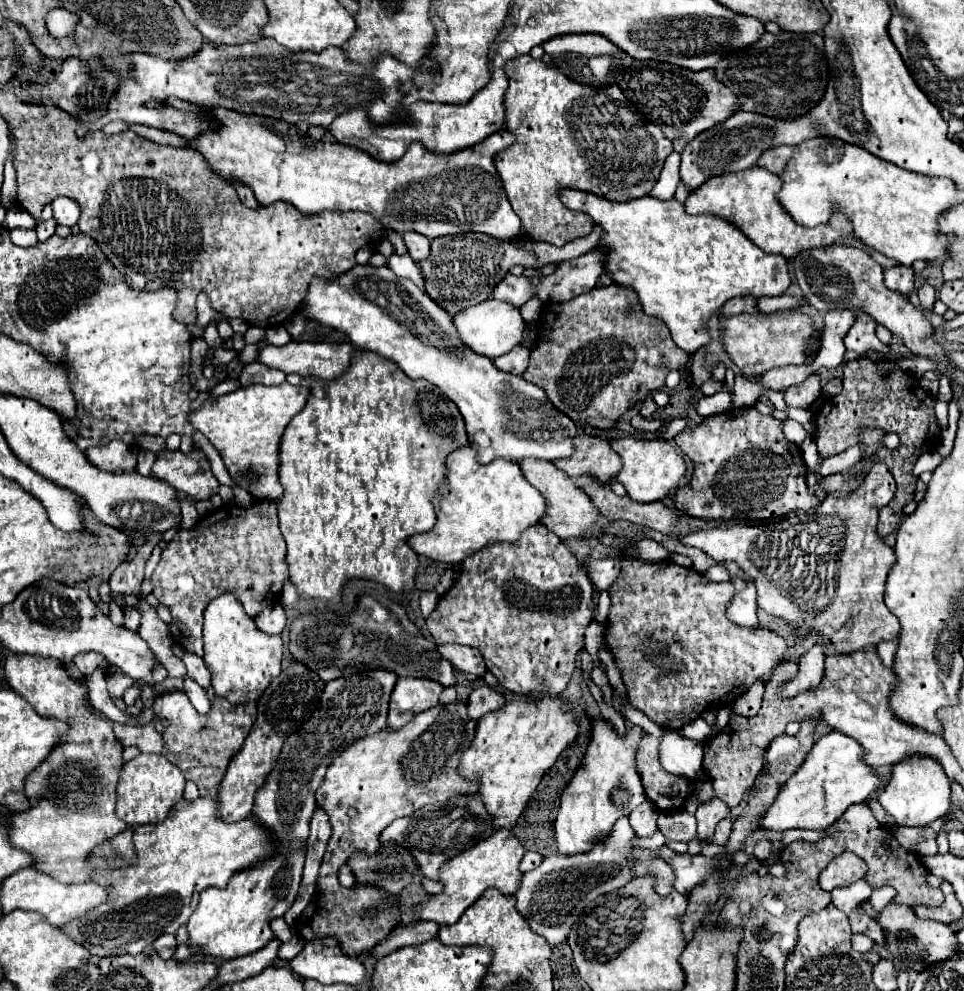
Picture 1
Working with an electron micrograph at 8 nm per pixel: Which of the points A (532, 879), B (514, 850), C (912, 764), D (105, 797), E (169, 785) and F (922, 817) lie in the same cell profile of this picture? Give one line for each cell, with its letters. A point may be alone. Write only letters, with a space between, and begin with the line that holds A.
A
B
C F
D
E

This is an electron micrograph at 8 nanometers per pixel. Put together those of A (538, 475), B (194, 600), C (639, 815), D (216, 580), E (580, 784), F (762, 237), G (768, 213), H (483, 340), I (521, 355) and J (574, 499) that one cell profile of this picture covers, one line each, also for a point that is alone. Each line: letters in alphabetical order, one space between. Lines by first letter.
A J
B D
C
E
F G
H
I

